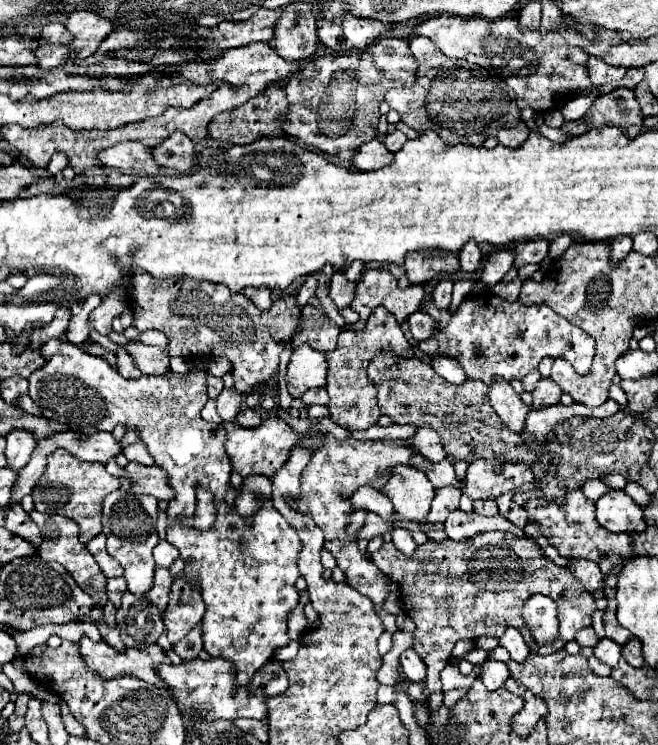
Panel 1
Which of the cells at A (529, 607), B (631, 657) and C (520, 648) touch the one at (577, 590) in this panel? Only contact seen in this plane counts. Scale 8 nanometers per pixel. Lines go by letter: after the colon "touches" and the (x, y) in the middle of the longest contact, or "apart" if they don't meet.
A: touches (557, 617)
B: apart
C: touches (519, 633)

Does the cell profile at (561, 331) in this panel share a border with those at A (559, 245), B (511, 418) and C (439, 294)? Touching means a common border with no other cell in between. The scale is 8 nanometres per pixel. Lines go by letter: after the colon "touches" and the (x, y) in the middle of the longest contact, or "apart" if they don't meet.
A: apart
B: touches (499, 376)
C: touches (435, 304)

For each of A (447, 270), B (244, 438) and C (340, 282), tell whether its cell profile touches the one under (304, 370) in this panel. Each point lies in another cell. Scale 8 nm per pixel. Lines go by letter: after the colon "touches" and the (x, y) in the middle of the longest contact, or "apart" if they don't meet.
A: apart
B: apart
C: apart

